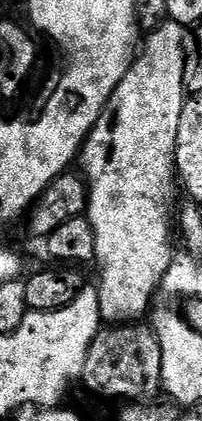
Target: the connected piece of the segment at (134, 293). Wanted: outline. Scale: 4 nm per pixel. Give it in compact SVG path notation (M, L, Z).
M171 21L163 23L157 31L151 32L143 40L142 50L137 54L136 59L132 63L132 67L126 73L126 77L122 77L122 81L118 81L118 89L114 89L114 93L110 97L110 101L104 107L104 112L98 117L98 121L94 125L92 132L88 134L88 140L84 146L80 148L78 156L79 166L82 168L82 174L88 181L88 209L86 218L90 221L90 225L94 229L94 237L96 238L96 258L95 262L100 263L100 283L98 282L98 290L100 293L100 318L108 325L127 325L130 323L141 322L149 314L148 306L152 303L152 298L158 295L161 290L163 277L166 276L173 258L172 251L172 231L174 235L174 207L172 211L172 202L176 199L176 191L178 195L178 176L176 173L176 142L178 141L178 117L182 117L182 109L184 108L184 100L186 92L184 89L184 56L186 54L186 27L182 23L173 23Z

